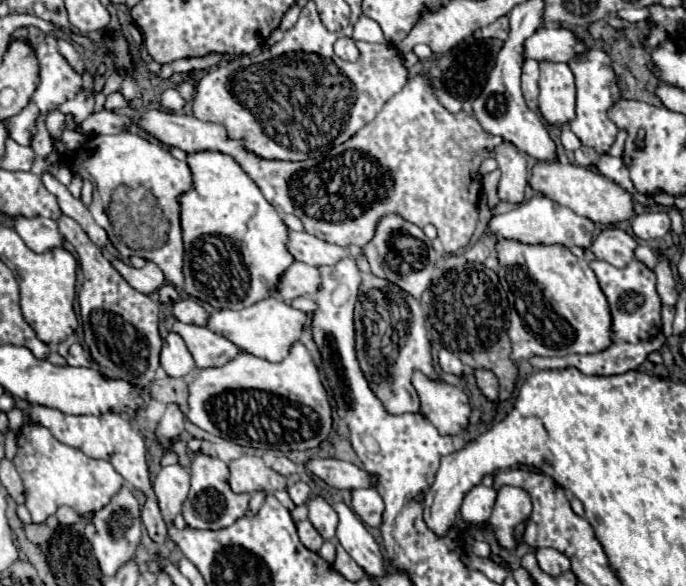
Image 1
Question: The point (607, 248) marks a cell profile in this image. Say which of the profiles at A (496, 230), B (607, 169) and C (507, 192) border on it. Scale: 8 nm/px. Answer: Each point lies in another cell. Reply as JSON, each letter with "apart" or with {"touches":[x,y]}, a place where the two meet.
{"A":{"touches":[591,240]},"B":"apart","C":"apart"}

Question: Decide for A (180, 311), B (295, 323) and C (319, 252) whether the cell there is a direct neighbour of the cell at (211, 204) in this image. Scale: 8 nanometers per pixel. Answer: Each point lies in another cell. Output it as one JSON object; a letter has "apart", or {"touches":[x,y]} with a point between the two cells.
{"A":{"touches":[192,297]},"B":{"touches":[242,308]},"C":{"touches":[286,247]}}

